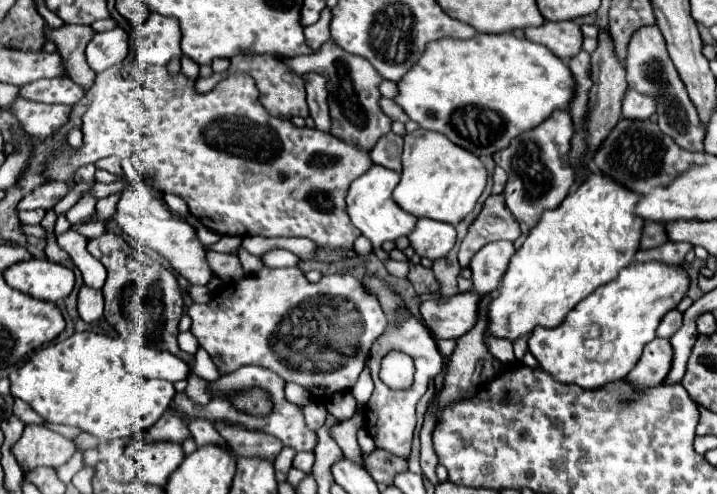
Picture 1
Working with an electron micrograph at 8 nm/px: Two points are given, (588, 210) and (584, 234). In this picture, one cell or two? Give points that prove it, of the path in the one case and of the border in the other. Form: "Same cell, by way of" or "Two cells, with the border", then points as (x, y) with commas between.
Same cell, by way of (579, 222)

